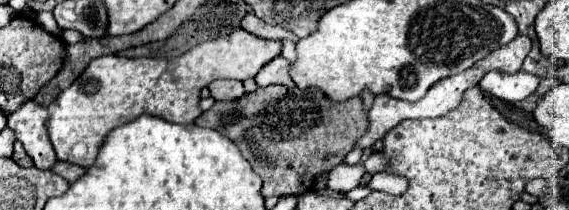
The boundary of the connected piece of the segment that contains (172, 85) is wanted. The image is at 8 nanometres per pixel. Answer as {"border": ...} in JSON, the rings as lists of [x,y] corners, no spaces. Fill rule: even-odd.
{"border":[[[238,27],[226,37],[196,45],[194,49],[168,61],[168,69],[167,59],[160,57],[137,59],[104,55],[92,59],[84,73],[68,89],[60,91],[48,107],[48,135],[54,145],[54,151],[60,161],[90,167],[106,133],[144,113],[162,117],[172,123],[192,123],[202,113],[198,107],[202,87],[210,85],[216,79],[244,81],[248,77],[254,77],[262,65],[280,55],[280,49],[280,41],[266,41]],[[174,97],[178,97],[178,101],[174,101]],[[76,143],[86,145],[84,159],[76,159],[72,155]]]}

